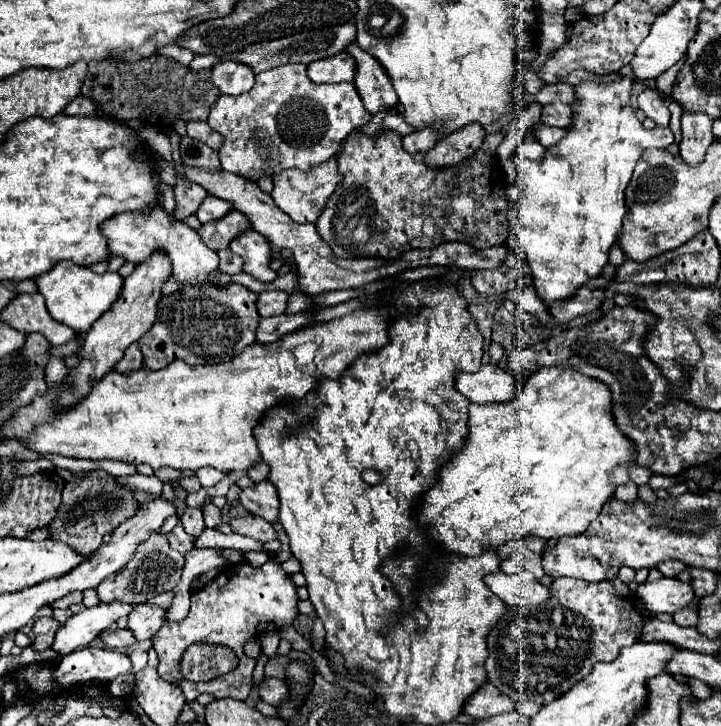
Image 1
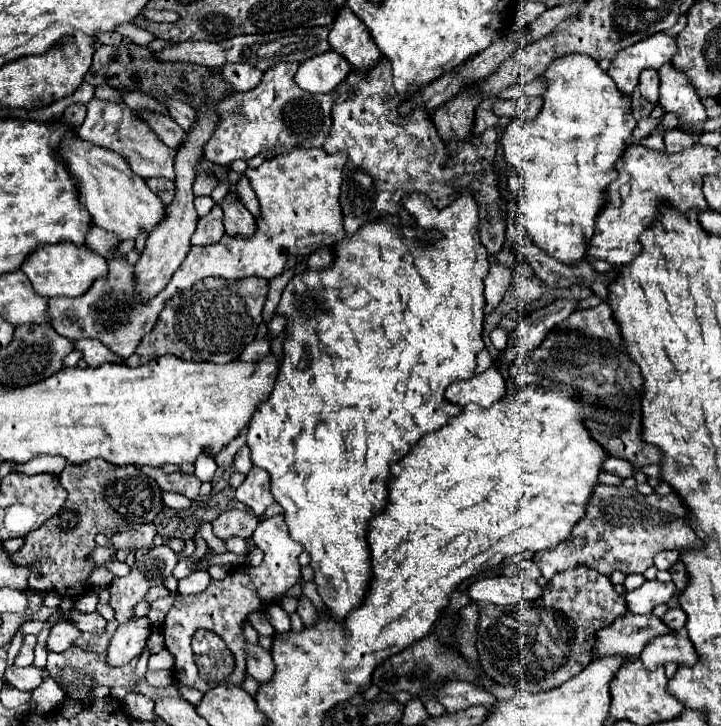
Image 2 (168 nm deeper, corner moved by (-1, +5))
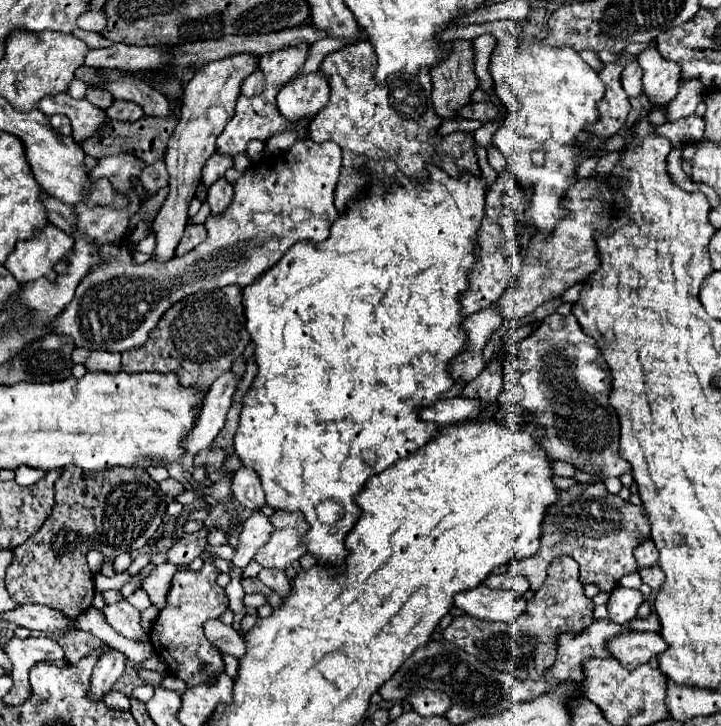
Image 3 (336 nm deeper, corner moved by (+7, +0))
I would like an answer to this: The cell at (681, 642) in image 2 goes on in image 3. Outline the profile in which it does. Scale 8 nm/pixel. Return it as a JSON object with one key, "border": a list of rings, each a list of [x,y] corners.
{"border":[[[628,631],[628,633],[620,633],[618,637],[612,637],[606,643],[606,649],[628,671],[632,671],[638,665],[648,663],[648,659],[660,655],[666,649],[666,641],[660,637],[660,633]]]}

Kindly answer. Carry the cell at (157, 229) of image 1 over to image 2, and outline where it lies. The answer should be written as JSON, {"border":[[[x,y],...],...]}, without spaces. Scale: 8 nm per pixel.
{"border":[[[68,134],[60,148],[60,156],[68,170],[78,178],[82,206],[92,214],[94,224],[106,232],[116,234],[120,240],[136,240],[140,232],[152,232],[152,228],[166,218],[162,200],[148,188],[144,178],[136,176],[128,168],[122,156],[116,156],[116,152],[84,144],[78,136]]]}

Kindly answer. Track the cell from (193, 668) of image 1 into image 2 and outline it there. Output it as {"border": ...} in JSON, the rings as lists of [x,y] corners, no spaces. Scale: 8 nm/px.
{"border":[[[198,630],[192,638],[192,650],[198,672],[206,682],[212,684],[224,680],[228,674],[234,672],[234,654],[228,650],[226,642],[214,632]]]}

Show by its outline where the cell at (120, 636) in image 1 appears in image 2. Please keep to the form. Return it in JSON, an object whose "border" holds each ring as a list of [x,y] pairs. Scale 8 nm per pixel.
{"border":[[[70,610],[70,612],[64,612],[64,618],[72,618],[72,620],[76,620],[76,624],[80,624],[80,630],[82,630],[82,632],[102,634],[102,632],[106,630],[106,620],[104,620],[98,612],[82,614],[82,612]]]}

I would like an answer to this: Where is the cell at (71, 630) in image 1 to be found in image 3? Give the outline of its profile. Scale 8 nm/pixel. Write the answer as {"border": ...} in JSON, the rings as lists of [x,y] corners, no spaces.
{"border":[[[12,637],[8,643],[2,645],[2,649],[14,665],[14,671],[12,671],[14,687],[10,689],[10,695],[2,699],[6,705],[22,705],[28,699],[28,693],[30,693],[28,671],[32,669],[32,665],[36,665],[38,661],[52,663],[52,661],[64,659],[62,647],[48,637],[40,637],[40,639]]]}

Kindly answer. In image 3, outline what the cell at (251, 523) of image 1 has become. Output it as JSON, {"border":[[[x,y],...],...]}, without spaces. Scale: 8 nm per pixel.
{"border":[[[208,529],[184,535],[166,551],[166,561],[172,565],[190,565],[208,545],[206,535],[208,535]]]}

